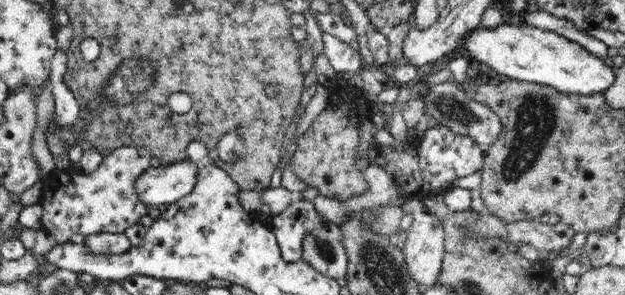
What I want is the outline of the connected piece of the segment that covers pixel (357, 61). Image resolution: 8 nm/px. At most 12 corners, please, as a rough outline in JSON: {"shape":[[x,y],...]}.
{"shape":[[323,35],[324,54],[339,75],[364,66],[353,46]]}

